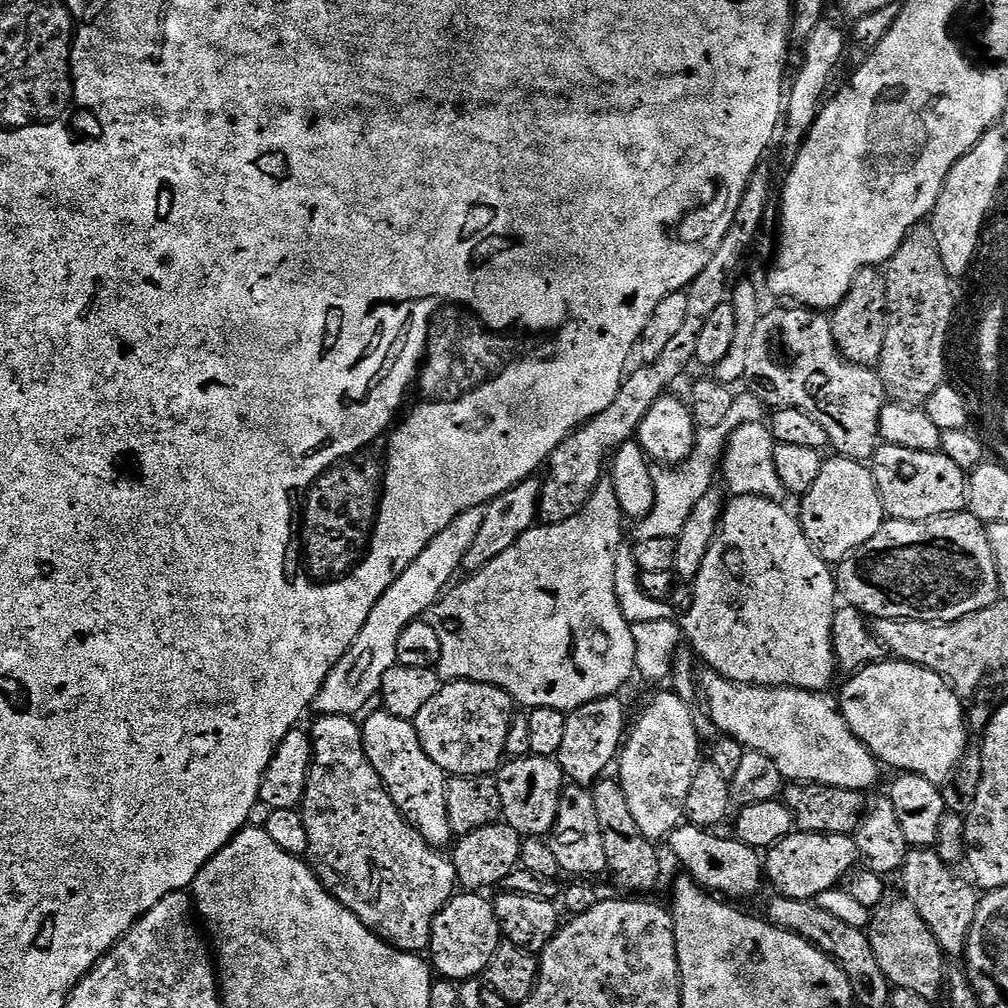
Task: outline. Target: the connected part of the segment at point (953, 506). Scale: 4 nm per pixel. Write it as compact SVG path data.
M893 444L877 447L874 457L876 488L884 511L899 522L927 522L965 511L968 495L966 473L946 455L915 452Z

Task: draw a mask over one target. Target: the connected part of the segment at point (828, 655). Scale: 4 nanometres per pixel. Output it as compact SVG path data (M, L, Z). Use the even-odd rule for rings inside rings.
M737 496L725 507L724 519L720 522L720 531L716 541L713 542L706 554L706 562L702 562L702 570L696 575L694 581L696 589L692 592L692 609L689 610L688 617L682 620L682 632L693 653L701 661L704 659L711 671L716 672L719 676L725 676L735 684L750 684L757 688L791 686L802 688L806 692L820 694L825 691L823 688L831 682L832 675L837 675L838 672L836 654L832 650L832 623L838 607L838 580L830 565L812 549L812 543L800 528L799 519L793 513L791 516L786 509L784 504L775 504L758 496ZM720 552L728 553L720 560Z

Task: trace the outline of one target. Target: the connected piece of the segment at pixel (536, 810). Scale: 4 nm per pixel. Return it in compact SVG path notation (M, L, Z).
M531 754L524 756L522 760L509 759L499 769L502 820L522 838L544 838L556 824L560 796L566 787L566 777L555 759Z

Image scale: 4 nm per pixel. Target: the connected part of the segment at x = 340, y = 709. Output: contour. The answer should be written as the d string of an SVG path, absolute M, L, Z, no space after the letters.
M483 507L471 508L458 514L458 518L454 518L454 522L450 522L442 534L435 536L426 550L422 550L422 554L418 554L418 558L406 566L406 570L402 570L386 594L378 598L358 638L354 638L348 653L332 667L322 690L316 696L312 708L314 712L317 711L317 715L355 717L356 712L362 711L372 699L377 699L382 678L397 665L398 634L402 634L408 624L431 613L441 597L449 591L450 585L457 579L456 571L461 571L466 550L470 550L474 538L478 538L478 530L482 530L483 517Z

